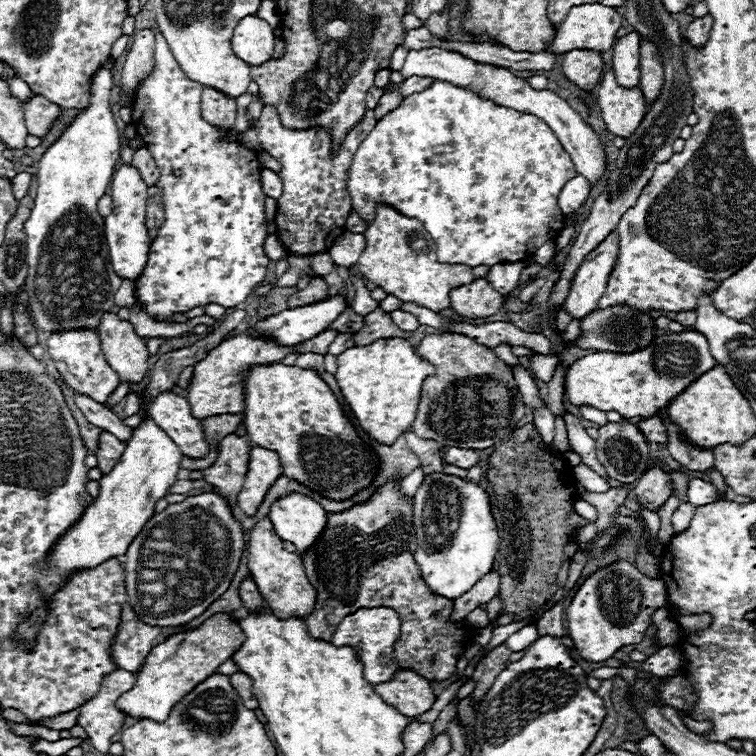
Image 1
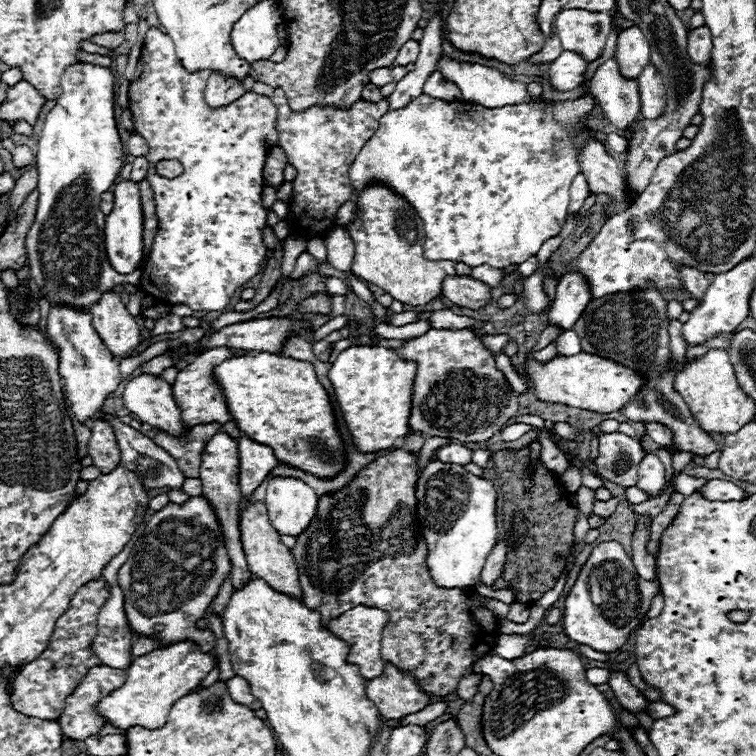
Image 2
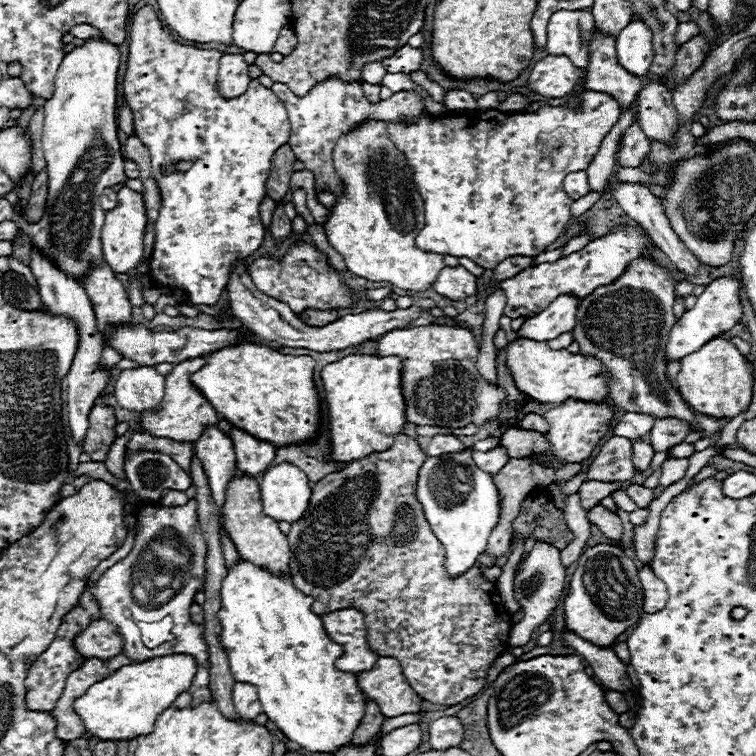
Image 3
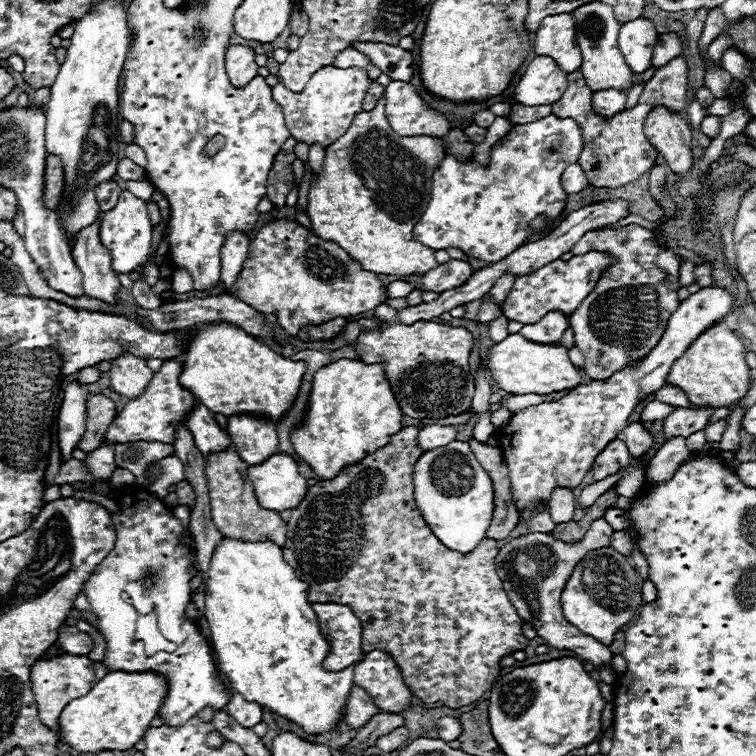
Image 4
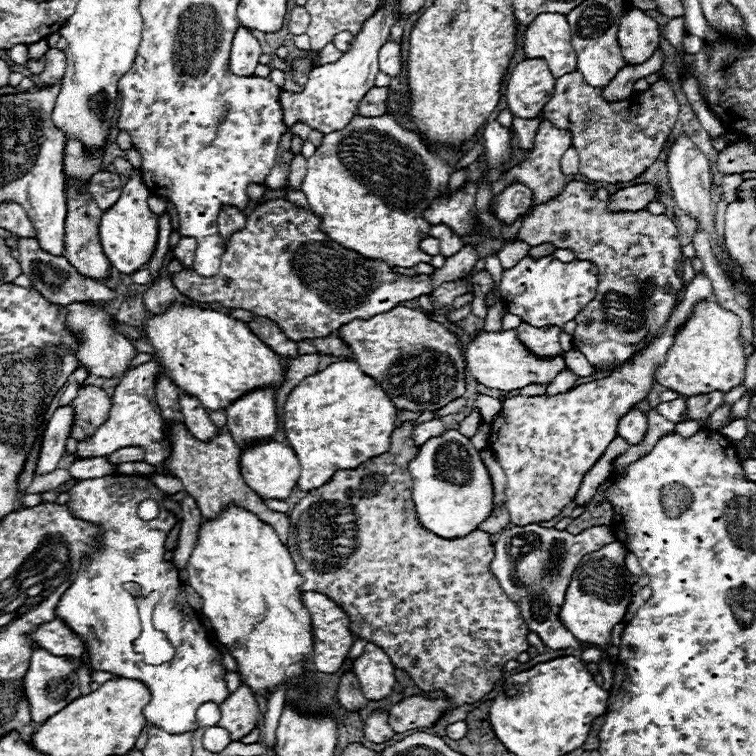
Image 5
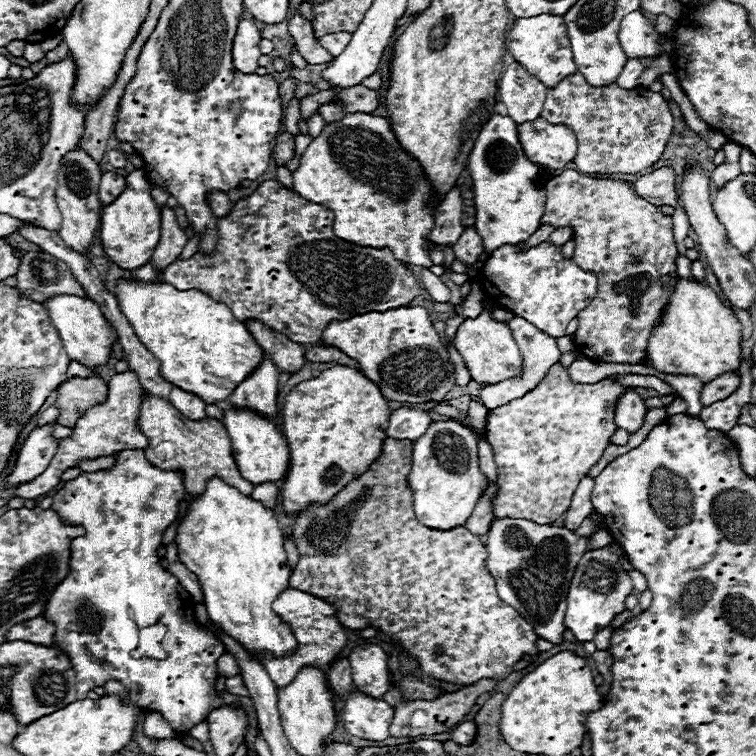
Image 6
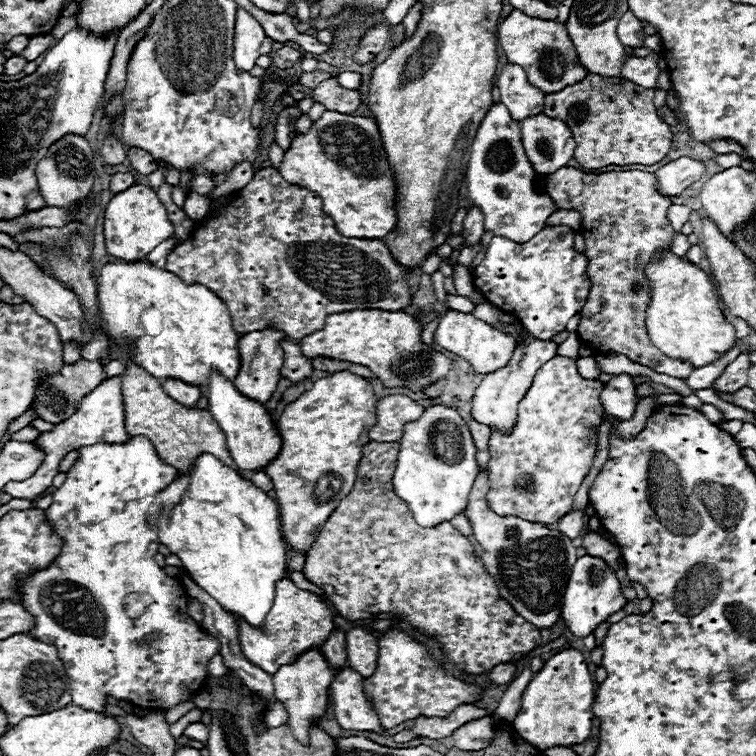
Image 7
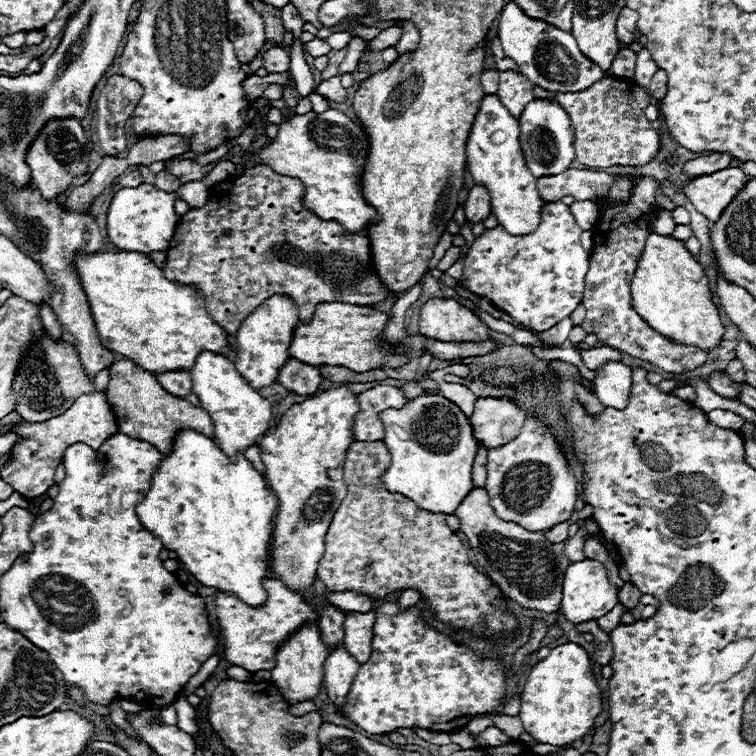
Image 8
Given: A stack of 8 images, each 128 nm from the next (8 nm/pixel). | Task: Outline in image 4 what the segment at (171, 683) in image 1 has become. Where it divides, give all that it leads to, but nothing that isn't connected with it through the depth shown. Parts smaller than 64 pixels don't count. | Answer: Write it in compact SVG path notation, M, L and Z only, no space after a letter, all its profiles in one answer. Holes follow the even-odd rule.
M110 672L92 690L74 698L60 714L60 742L78 752L128 750L142 740L168 694L168 682L156 672Z

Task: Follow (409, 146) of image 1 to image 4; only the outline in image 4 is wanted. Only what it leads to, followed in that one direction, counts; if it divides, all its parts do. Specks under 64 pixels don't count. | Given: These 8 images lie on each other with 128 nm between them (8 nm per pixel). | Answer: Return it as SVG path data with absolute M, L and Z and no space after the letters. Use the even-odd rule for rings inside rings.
M600 90L600 92L594 92L592 96L594 112L604 118L612 118L618 112L622 112L626 108L624 104L626 104L626 94L616 90ZM554 114L528 122L528 124L516 124L506 136L502 136L490 150L490 164L480 166L474 160L468 160L466 164L460 162L454 154L444 154L440 166L432 174L432 192L430 202L426 206L424 216L414 228L414 240L420 244L432 248L432 250L444 250L444 248L458 248L470 258L484 260L488 264L494 264L502 260L504 256L512 254L516 248L524 246L534 230L530 228L530 222L538 216L544 216L546 222L558 222L562 212L566 210L568 196L560 184L560 178L568 164L578 162L580 154L584 150L584 138L582 130L578 130L578 122L572 118L558 118Z

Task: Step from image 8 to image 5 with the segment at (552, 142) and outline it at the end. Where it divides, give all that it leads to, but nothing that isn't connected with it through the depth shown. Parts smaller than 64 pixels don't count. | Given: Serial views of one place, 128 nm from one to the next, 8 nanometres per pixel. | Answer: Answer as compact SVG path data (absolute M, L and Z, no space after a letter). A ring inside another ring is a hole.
M516 118L512 120L512 130L518 134L520 138L520 148L532 148L534 144L534 134L538 130L538 124L540 124L540 118L534 118L534 120L526 120L526 118ZM574 146L572 148L568 148L568 152L564 152L564 156L562 156L562 160L560 160L560 168L562 168L562 172L566 174L566 176L576 176L580 170L580 166L578 166L578 152L574 150Z

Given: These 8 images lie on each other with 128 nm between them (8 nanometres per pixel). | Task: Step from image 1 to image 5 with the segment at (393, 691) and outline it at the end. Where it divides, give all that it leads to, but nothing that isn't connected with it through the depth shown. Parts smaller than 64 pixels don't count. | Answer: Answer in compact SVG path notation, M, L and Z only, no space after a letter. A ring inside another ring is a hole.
M366 644L364 654L354 662L352 672L356 674L360 688L368 700L384 700L392 694L396 676L394 666L386 652L374 644Z

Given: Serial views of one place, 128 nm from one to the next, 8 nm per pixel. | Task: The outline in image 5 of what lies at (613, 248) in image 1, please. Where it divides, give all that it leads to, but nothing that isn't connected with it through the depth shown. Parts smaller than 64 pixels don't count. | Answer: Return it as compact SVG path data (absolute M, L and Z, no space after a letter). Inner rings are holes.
M524 322L516 328L520 342L532 350L538 356L562 356L562 348L560 348L560 328L558 326L544 326L544 328L536 328L536 326L526 326Z

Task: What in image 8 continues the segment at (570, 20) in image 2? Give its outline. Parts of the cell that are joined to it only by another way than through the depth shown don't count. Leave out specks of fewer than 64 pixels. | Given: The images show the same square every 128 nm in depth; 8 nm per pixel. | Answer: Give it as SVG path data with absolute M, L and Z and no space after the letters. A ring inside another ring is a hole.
M508 2L498 18L498 38L504 54L512 58L520 72L536 86L550 92L578 92L580 88L592 86L596 80L606 76L596 64L592 64L580 50L570 32L564 32L552 24L526 16L518 4Z

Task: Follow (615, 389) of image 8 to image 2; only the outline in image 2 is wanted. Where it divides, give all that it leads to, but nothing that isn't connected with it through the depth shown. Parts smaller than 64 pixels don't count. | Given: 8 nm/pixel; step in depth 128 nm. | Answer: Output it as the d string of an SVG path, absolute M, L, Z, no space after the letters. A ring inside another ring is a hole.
M646 454L638 468L638 488L650 496L656 496L666 484L666 470L658 456Z

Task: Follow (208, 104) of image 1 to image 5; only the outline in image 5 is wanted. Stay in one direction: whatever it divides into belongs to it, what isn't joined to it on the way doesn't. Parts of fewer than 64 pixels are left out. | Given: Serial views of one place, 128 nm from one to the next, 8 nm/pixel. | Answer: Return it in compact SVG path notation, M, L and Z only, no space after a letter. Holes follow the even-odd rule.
M238 28L230 50L230 70L236 76L252 76L260 58L260 42L248 28Z

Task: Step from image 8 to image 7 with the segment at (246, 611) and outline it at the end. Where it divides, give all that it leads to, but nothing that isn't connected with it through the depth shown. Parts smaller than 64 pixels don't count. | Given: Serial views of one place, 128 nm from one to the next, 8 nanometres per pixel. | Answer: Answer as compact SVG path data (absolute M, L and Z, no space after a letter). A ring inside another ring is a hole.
M284 578L276 582L276 598L272 610L264 620L264 626L252 628L244 622L238 622L238 628L240 628L240 644L248 660L252 660L252 664L260 664L260 668L274 674L280 666L296 662L300 654L314 648L320 650L334 630L334 614L320 596L296 588L288 578Z

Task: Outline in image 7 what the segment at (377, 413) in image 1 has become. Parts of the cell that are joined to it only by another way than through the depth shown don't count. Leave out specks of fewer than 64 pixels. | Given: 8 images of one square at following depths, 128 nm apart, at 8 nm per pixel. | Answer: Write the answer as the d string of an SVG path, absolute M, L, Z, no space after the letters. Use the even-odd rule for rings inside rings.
M348 370L334 372L326 378L320 378L312 384L310 390L300 394L294 402L290 402L280 420L278 420L278 432L282 438L282 450L276 460L270 462L266 468L266 474L274 482L274 496L280 508L280 520L282 520L282 536L286 542L292 544L292 548L298 548L306 552L314 540L314 528L318 524L324 524L324 520L334 512L338 502L348 496L348 492L354 486L356 470L360 464L360 458L364 454L364 446L370 444L370 428L376 424L376 402L378 398L372 392L372 386L362 376L356 376Z

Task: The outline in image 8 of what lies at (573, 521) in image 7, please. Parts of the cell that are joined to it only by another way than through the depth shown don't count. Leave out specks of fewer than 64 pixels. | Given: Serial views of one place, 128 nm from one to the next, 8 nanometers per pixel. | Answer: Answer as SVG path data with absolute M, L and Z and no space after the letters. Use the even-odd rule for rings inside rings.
M566 520L566 522L562 522L562 524L554 526L554 528L550 528L550 530L546 532L546 536L548 536L550 540L554 540L554 542L566 540L566 538L568 538L568 528L570 528L570 522Z

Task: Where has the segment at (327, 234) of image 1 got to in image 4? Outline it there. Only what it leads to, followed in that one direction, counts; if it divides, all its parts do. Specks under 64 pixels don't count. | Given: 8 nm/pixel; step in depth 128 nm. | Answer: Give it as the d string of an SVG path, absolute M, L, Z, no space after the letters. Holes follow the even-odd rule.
M320 68L316 74L312 74L312 80L306 84L304 92L292 92L278 82L272 88L272 94L284 110L292 138L308 146L320 144L326 150L336 138L346 132L346 126L352 122L352 118L362 111L363 99L372 82L366 71L360 68ZM394 82L386 88L386 118L400 136L442 138L450 132L448 120L424 102L410 82Z

